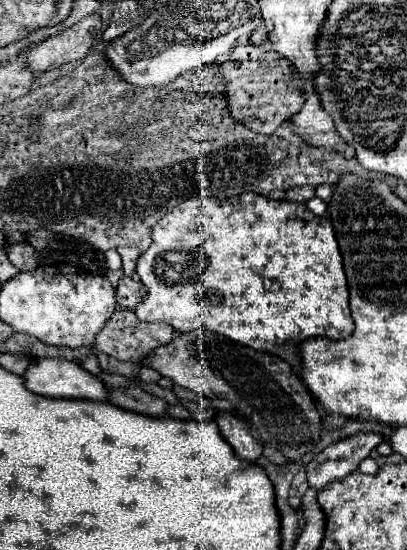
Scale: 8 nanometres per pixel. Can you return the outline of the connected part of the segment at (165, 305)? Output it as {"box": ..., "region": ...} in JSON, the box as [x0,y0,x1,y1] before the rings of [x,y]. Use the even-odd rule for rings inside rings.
{"box":[135,192,353,364],"region":[[[245,192],[243,196],[233,196],[227,200],[217,200],[217,198],[205,198],[205,196],[193,196],[187,198],[185,202],[177,204],[167,216],[163,216],[151,230],[151,246],[147,252],[143,252],[137,260],[137,274],[141,282],[147,288],[145,300],[135,308],[135,314],[143,322],[165,322],[173,326],[177,332],[191,332],[191,330],[211,330],[217,334],[223,334],[243,346],[251,346],[255,350],[263,350],[275,356],[283,356],[291,364],[295,362],[295,346],[311,336],[325,336],[331,340],[347,338],[353,332],[353,320],[349,314],[349,292],[347,292],[347,280],[343,272],[343,260],[339,254],[337,238],[333,232],[331,222],[327,216],[315,216],[309,212],[303,204],[299,202],[289,202],[289,200],[271,200],[265,196],[255,196],[251,192]]]}

